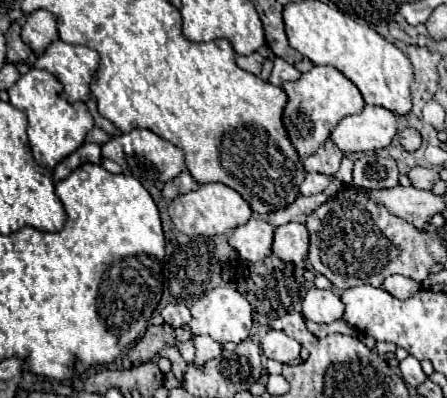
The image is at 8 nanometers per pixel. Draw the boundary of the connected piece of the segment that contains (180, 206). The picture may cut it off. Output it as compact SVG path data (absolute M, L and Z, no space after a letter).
M212 182L212 184L202 184L198 190L182 194L172 200L168 214L174 222L174 226L190 236L218 236L226 234L242 224L246 224L252 218L250 204L230 186L222 182Z

